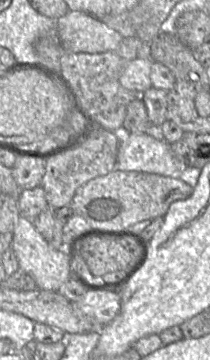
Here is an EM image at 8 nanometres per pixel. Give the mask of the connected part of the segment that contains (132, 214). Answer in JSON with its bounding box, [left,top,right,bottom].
[69,169,193,231]

